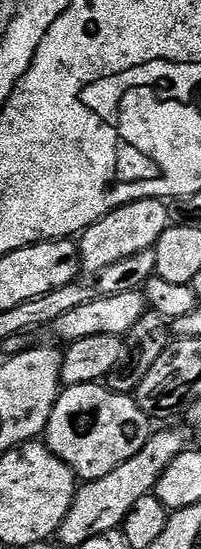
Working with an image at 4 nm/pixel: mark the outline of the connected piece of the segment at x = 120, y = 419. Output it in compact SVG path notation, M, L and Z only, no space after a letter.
M97 382L66 387L59 394L56 405L52 409L52 417L44 432L44 442L53 455L60 457L60 461L64 461L74 470L79 480L89 481L108 477L112 469L136 457L136 453L140 453L140 449L144 449L144 445L150 440L151 434L152 420L140 409L133 395L121 395L108 390L101 382Z

